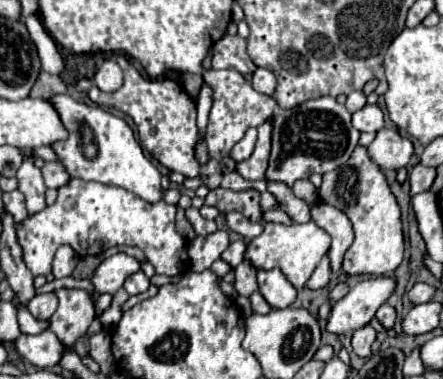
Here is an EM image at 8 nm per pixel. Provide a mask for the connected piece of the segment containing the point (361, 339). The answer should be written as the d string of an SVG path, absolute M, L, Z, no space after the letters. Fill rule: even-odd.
M364 326L352 334L352 348L358 356L366 358L370 354L370 346L376 340L376 330L372 326Z

